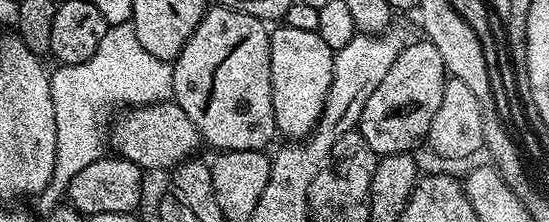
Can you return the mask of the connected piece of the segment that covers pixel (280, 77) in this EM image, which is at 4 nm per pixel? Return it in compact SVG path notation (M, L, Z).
M278 26L270 32L270 77L272 78L272 110L274 111L274 127L286 138L302 138L313 132L318 125L320 114L324 110L324 102L328 98L328 90L332 86L332 66L335 49L324 42L317 32L296 30Z

